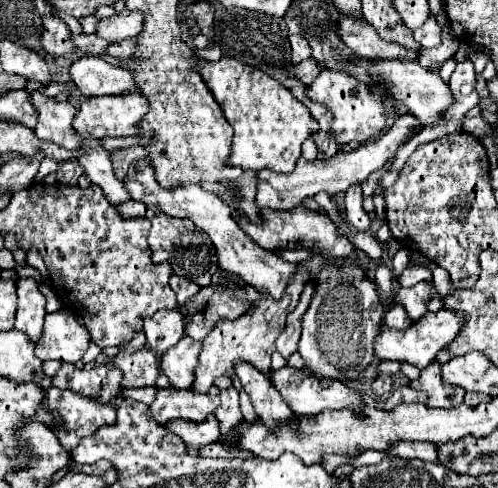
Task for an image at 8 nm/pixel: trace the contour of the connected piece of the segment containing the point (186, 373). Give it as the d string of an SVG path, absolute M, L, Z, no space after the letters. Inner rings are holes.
M182 337L172 349L168 349L168 353L164 353L162 369L168 375L170 385L174 389L192 387L200 349L202 349L200 341L192 341L192 337Z

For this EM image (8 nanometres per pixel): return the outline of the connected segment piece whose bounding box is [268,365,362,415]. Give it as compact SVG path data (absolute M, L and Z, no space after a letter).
M282 367L278 371L270 371L268 373L272 385L276 387L276 391L282 395L282 399L288 403L288 407L296 413L296 415L316 415L324 409L354 409L360 407L360 393L348 389L344 383L340 381L332 381L326 377L312 377L302 373L300 369L294 367Z

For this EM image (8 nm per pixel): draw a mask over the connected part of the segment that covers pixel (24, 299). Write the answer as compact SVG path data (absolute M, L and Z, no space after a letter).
M32 277L18 279L18 311L16 329L26 333L34 343L42 335L42 325L46 317L46 297L40 293L38 283Z

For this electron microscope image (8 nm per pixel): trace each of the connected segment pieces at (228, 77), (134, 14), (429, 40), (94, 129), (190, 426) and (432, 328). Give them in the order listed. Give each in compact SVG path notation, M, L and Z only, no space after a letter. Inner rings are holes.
M222 57L217 62L206 62L199 73L234 129L232 153L226 159L226 165L250 171L272 169L278 173L290 173L300 157L302 143L318 131L318 123L308 107L264 71L242 65L236 59Z
M124 9L120 15L112 15L108 19L102 19L96 25L96 35L112 45L112 43L118 43L122 39L138 35L142 29L142 23L144 23L144 19L138 11Z
M432 15L428 17L428 21L422 27L418 27L414 31L414 39L422 47L438 47L440 45L440 27Z
M140 89L136 93L122 93L120 97L88 97L74 119L74 129L80 135L88 133L90 137L96 139L136 135L138 125L146 113L148 113L148 99L140 93Z
M208 415L206 421L202 423L192 423L192 421L170 421L166 423L168 429L172 429L172 433L180 435L182 441L194 449L200 449L204 445L216 443L220 429L218 429L218 421L214 415Z
M440 309L436 313L426 313L420 321L412 323L406 331L394 331L394 329L382 327L382 333L376 335L374 353L380 361L400 361L400 363L410 363L410 365L416 365L418 369L424 369L434 361L438 351L446 349L452 343L456 333L462 329L462 321L464 321L464 313Z

